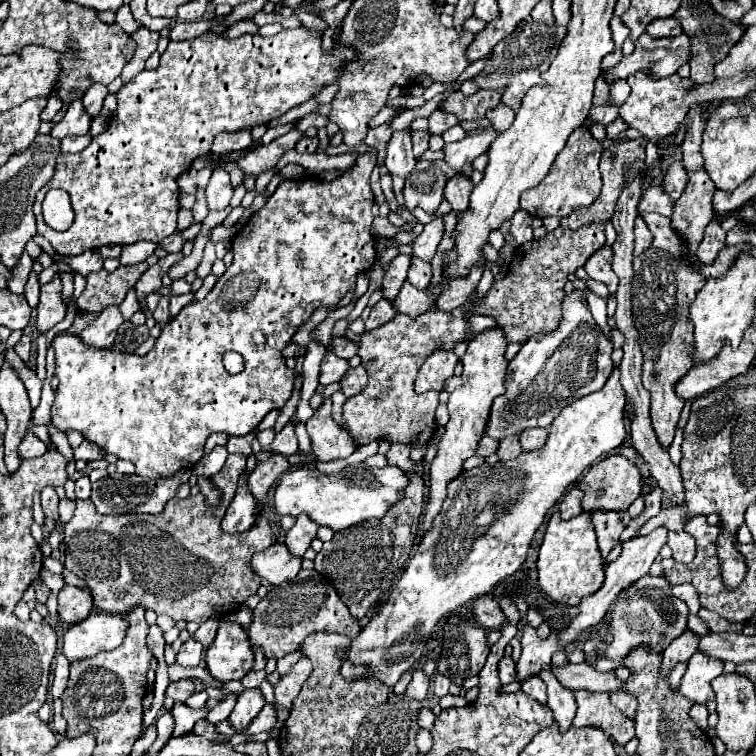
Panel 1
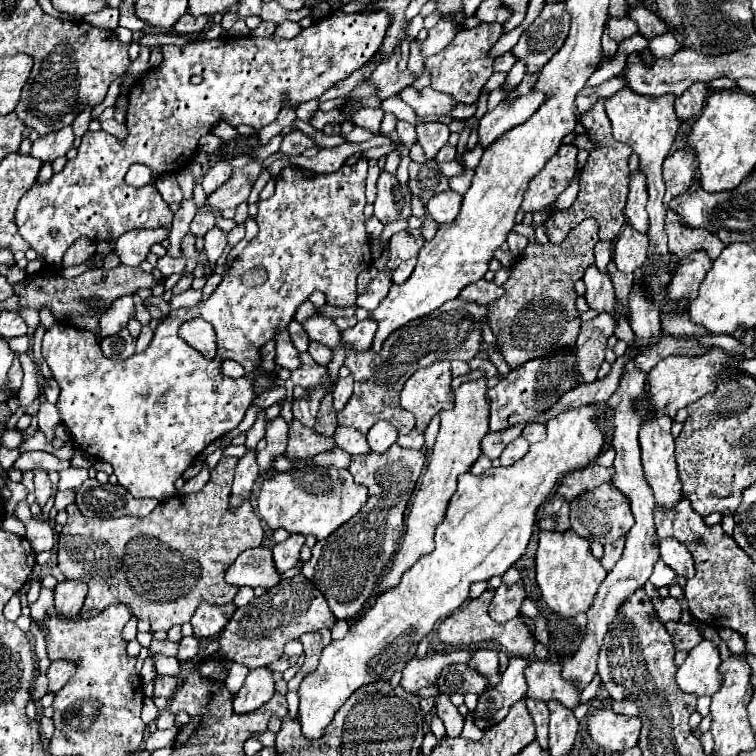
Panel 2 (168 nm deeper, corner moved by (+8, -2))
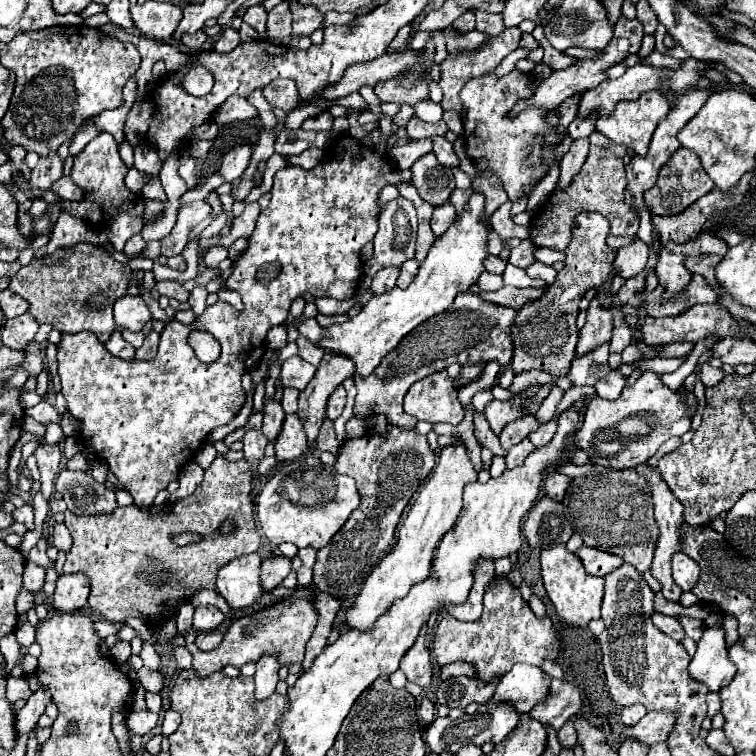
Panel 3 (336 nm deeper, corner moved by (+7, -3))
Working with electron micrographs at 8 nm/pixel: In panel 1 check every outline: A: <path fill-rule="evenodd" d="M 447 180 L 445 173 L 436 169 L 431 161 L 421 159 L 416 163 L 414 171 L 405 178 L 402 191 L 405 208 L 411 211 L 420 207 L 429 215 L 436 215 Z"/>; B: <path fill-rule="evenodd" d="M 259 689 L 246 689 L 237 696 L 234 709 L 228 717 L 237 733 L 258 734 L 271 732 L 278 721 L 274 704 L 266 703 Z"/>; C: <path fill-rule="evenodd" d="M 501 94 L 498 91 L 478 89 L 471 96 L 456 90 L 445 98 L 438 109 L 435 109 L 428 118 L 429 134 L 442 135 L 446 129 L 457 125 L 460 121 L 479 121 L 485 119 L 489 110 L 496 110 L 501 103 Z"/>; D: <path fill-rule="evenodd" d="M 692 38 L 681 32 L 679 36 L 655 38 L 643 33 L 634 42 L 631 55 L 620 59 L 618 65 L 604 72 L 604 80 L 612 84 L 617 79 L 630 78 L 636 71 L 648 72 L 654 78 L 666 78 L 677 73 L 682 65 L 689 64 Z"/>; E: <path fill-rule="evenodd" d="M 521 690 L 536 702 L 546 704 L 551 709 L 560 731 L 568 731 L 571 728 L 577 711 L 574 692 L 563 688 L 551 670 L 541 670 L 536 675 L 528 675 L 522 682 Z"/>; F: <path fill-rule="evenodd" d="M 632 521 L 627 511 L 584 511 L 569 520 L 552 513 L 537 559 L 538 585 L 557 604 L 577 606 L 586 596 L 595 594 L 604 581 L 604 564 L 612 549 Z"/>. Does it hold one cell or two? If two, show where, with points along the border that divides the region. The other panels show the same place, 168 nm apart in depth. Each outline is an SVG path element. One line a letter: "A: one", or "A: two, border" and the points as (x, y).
A: one
B: two, border (266, 703), (254, 718), (244, 732)
C: two, border (439, 109), (452, 113), (460, 120)
D: one
E: two, border (538, 674), (545, 685), (546, 704)
F: two, border (592, 512), (591, 525), (594, 528), (598, 551), (604, 563)

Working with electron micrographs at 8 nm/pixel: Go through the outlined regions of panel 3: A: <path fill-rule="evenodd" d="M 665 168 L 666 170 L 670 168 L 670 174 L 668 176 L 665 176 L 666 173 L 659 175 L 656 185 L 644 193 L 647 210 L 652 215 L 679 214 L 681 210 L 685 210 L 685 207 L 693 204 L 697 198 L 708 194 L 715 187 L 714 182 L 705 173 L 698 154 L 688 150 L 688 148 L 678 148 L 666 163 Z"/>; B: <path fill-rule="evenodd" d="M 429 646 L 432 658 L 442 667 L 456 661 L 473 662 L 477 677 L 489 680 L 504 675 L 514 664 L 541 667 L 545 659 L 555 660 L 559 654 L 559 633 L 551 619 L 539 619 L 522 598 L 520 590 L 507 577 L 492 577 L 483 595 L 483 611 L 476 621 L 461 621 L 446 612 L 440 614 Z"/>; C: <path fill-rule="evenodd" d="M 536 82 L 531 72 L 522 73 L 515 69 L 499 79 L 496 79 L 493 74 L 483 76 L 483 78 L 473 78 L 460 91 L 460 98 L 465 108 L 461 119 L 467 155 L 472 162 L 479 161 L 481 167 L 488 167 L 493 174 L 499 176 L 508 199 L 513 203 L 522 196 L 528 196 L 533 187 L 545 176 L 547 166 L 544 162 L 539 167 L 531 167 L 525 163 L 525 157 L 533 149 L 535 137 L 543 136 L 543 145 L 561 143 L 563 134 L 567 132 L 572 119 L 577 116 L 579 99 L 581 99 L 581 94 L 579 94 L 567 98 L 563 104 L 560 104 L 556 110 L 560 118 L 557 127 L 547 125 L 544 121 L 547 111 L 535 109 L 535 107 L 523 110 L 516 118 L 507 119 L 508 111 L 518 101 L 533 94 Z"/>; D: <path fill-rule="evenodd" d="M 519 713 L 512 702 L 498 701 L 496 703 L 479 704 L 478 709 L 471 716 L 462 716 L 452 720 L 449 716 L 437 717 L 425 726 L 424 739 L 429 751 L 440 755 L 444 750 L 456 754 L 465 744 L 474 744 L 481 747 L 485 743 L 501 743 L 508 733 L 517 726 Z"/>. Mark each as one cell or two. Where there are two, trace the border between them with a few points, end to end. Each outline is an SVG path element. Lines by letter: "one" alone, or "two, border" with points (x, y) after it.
A: one
B: one
C: one
D: one

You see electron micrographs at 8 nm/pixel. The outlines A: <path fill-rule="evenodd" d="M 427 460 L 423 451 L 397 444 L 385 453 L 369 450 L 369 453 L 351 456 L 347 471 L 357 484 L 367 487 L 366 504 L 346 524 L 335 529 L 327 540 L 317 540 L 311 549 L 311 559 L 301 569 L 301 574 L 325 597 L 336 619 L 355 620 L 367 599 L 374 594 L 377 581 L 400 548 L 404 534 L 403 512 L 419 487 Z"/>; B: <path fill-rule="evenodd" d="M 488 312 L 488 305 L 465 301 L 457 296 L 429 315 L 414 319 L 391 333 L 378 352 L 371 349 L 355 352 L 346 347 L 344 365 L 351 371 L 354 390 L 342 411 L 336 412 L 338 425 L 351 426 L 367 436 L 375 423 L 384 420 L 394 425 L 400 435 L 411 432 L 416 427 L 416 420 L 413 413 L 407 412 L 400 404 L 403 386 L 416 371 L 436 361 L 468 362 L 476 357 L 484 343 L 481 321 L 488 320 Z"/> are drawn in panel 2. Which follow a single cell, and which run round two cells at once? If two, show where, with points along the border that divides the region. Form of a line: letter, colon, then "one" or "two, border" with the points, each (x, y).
A: one
B: one

